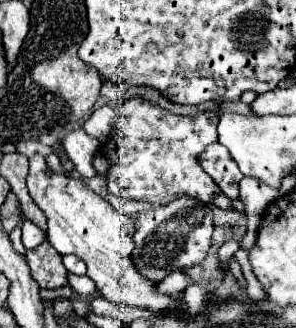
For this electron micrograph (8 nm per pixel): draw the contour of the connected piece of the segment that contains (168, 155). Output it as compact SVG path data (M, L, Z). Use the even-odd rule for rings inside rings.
M131 98L123 104L117 130L113 138L103 146L103 154L111 158L111 167L107 173L107 189L111 194L125 200L171 200L177 196L193 196L203 202L211 202L217 208L231 208L231 200L221 192L215 180L203 172L197 164L197 154L203 152L209 144L217 142L217 122L215 112L199 112L195 116L173 116L159 106L145 104L141 98Z

